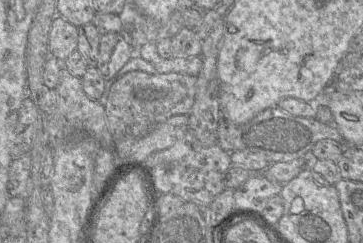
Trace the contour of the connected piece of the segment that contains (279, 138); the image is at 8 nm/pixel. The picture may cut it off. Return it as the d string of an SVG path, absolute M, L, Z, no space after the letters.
M278 105L260 112L243 124L235 124L222 117L218 125L218 145L223 150L258 153L265 156L270 163L309 158L313 146L323 139L331 139L346 146L342 134L334 124L325 124L316 118L291 115Z

